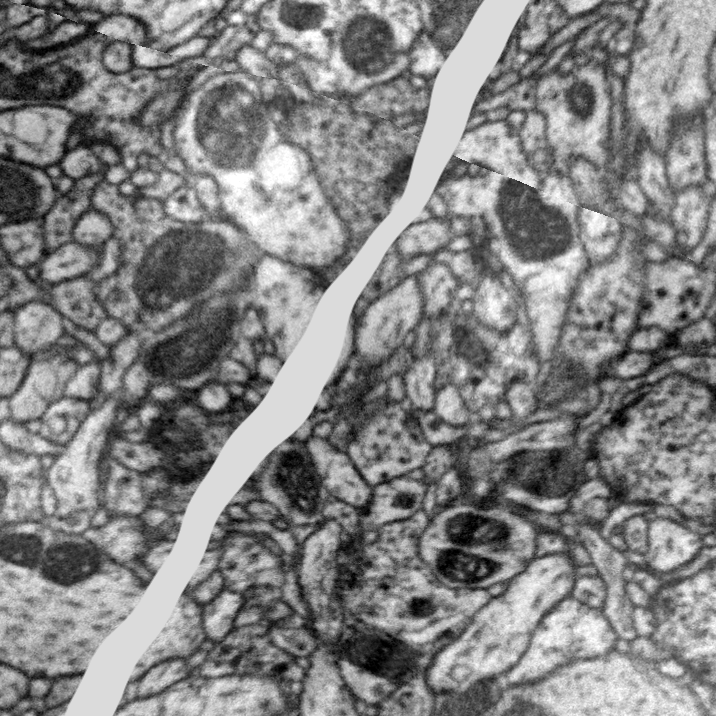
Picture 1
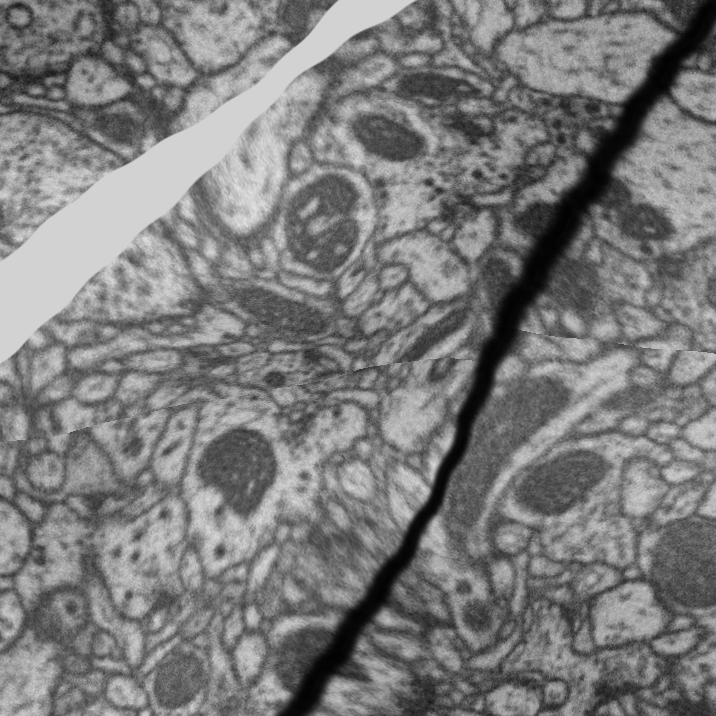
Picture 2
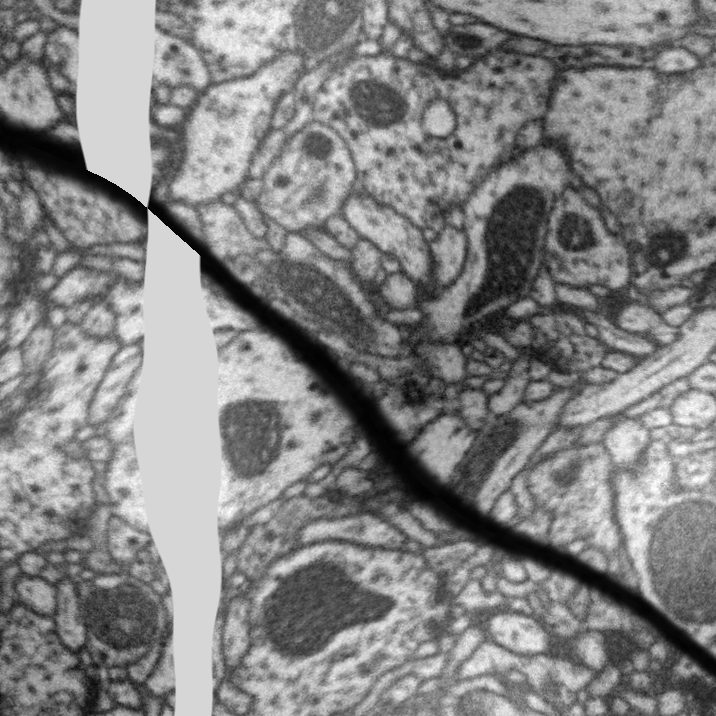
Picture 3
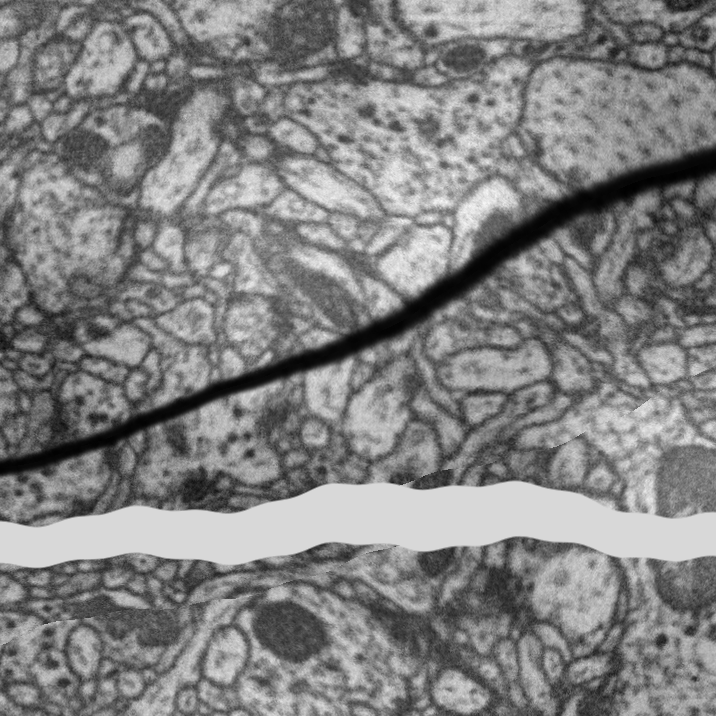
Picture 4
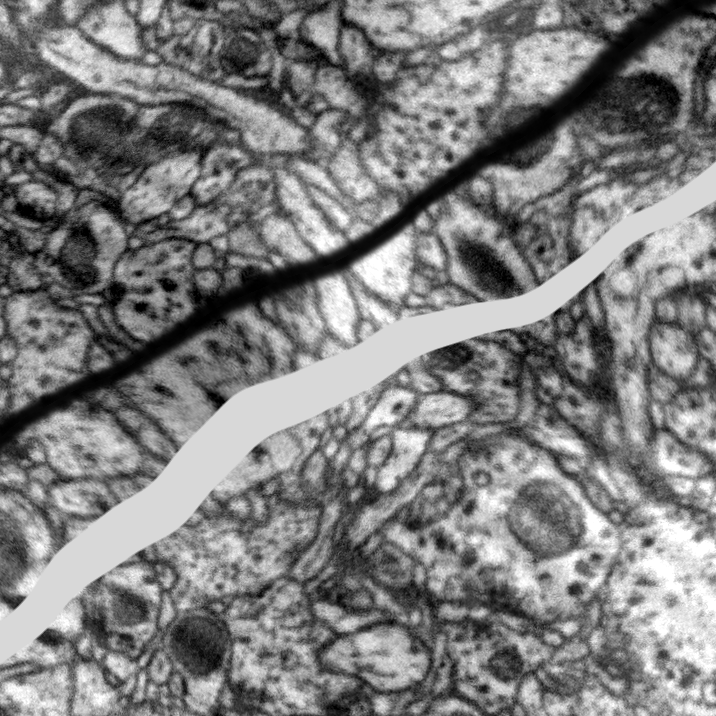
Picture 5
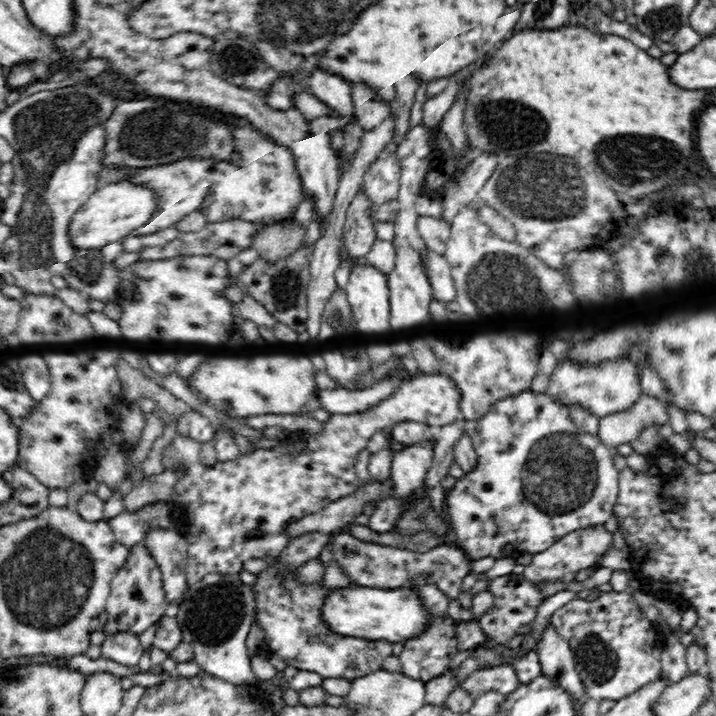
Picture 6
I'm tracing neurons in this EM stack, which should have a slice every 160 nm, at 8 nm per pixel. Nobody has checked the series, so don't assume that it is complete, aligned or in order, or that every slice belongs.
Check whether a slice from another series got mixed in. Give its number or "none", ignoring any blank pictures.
none

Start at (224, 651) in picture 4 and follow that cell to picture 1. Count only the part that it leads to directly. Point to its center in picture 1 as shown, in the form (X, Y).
(426, 58)

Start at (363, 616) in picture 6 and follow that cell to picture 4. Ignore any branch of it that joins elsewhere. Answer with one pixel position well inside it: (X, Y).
(456, 691)

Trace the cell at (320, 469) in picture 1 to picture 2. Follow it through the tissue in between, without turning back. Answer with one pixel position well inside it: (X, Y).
(432, 263)

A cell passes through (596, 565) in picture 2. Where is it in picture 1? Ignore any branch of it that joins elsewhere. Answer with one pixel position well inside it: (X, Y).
(80, 161)

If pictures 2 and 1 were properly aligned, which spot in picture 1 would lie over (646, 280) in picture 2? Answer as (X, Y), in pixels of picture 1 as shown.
(53, 501)

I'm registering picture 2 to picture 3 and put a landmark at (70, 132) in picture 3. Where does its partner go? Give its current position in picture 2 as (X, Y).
(126, 93)

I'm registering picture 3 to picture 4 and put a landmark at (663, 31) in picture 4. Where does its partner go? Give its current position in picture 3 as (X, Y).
(699, 26)

